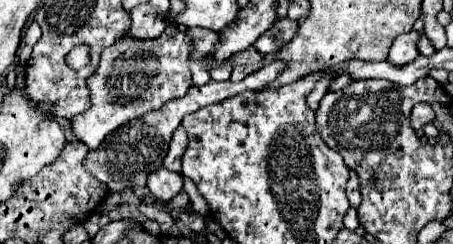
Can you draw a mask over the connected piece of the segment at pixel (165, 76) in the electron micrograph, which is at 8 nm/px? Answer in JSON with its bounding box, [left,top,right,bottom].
[71,27,219,149]

